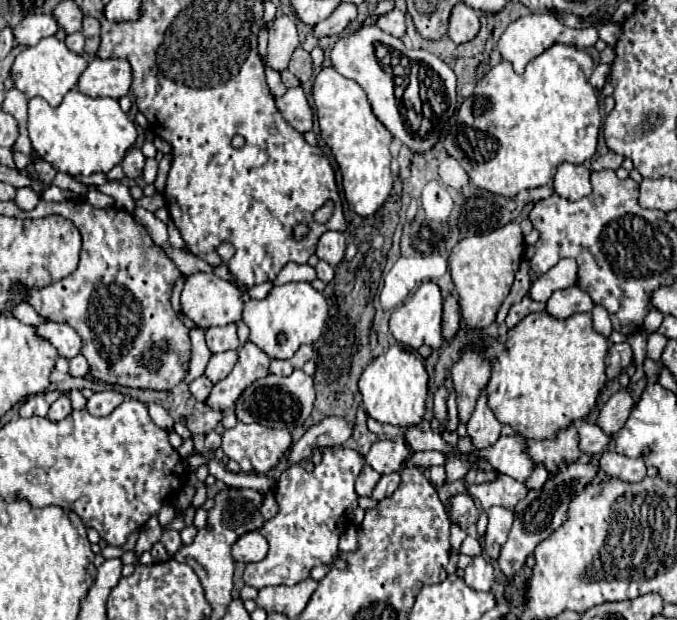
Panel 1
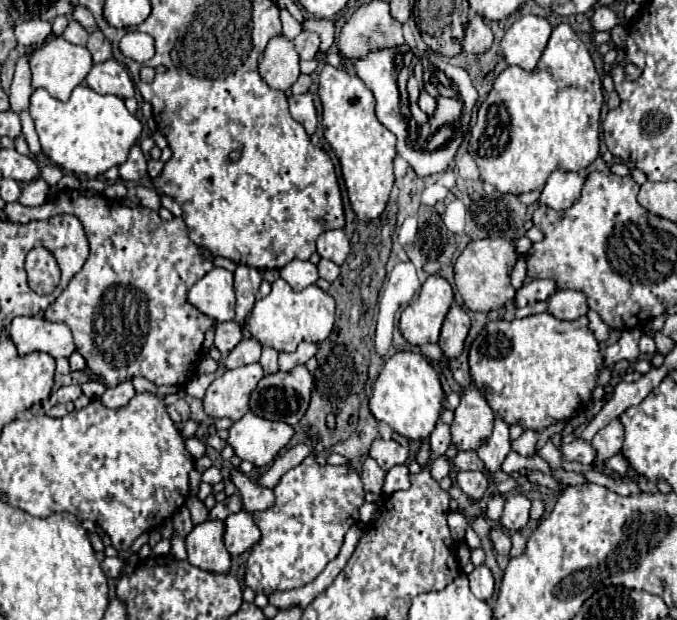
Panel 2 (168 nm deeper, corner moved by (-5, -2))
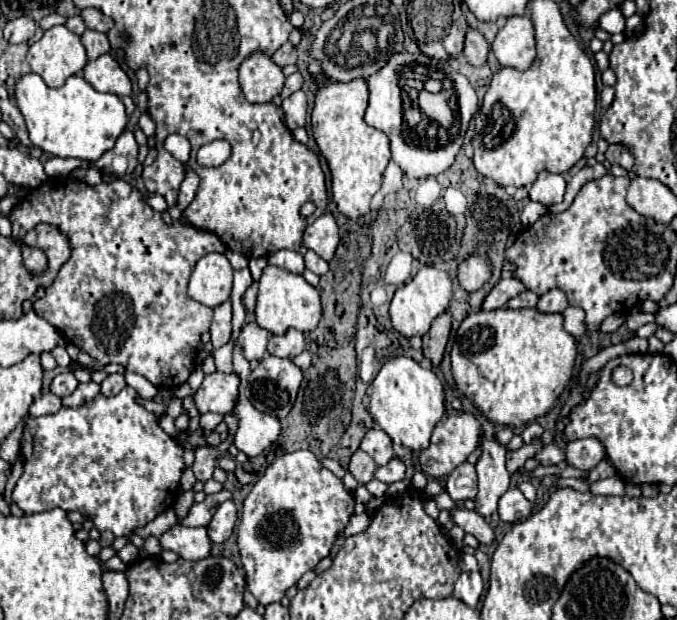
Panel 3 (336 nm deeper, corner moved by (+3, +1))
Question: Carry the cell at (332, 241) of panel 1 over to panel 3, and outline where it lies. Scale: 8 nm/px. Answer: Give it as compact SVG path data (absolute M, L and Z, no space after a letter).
M330 212L320 216L304 232L304 246L308 250L314 250L324 260L332 260L338 242L340 242L338 226L336 226L336 220Z

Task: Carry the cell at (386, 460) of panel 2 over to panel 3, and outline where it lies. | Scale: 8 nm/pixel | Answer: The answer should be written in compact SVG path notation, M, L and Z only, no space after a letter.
M368 430L360 448L372 456L372 460L378 464L378 466L384 466L388 464L392 458L394 458L394 452L392 452L392 440L390 436L384 432L384 430Z

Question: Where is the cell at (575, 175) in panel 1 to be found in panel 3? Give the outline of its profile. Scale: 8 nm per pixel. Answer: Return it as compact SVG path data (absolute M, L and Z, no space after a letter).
M542 170L536 182L530 186L530 200L540 202L544 206L552 206L562 202L564 190L566 190L566 180L562 174L552 174L548 170Z

